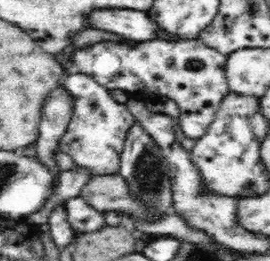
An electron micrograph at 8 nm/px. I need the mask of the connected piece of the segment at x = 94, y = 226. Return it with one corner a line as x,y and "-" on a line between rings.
75,196
64,200
60,207
62,207
67,222
77,234
89,234
98,231
105,224
105,212
92,207
85,197

